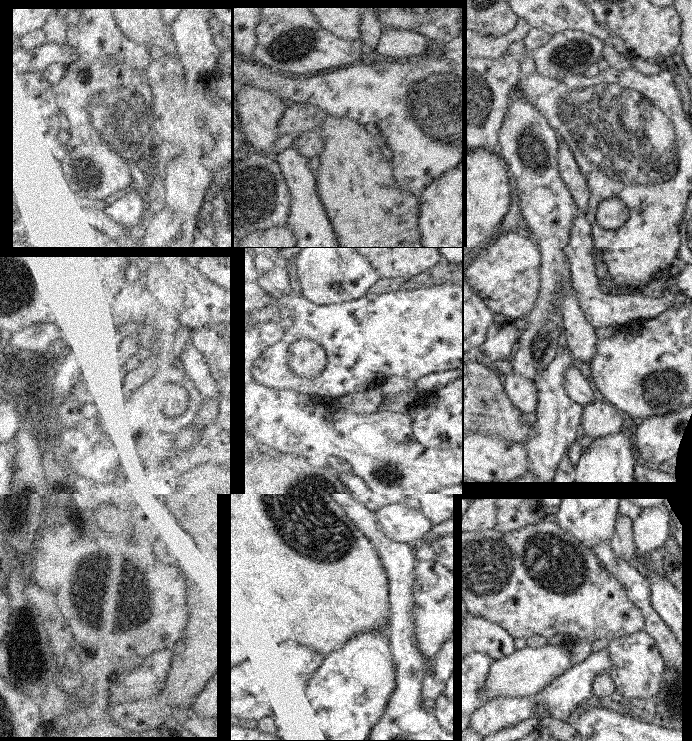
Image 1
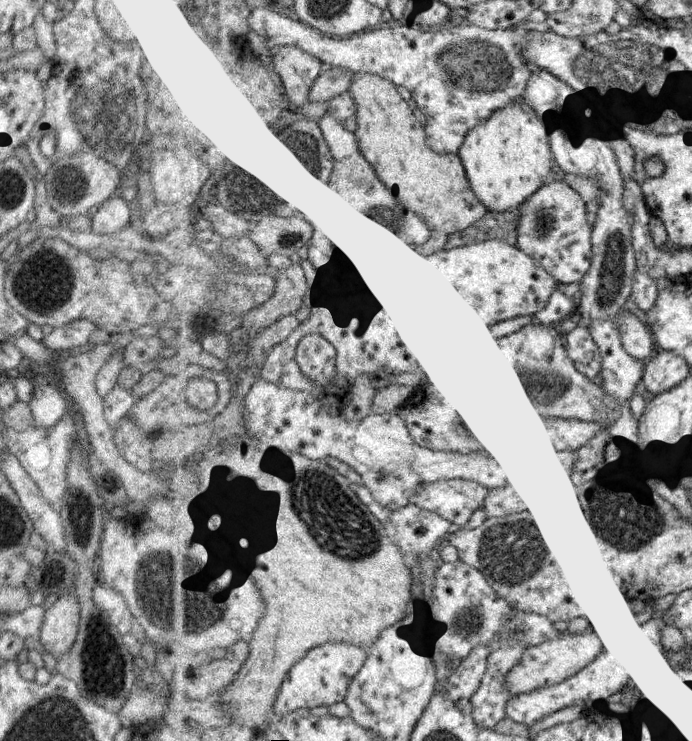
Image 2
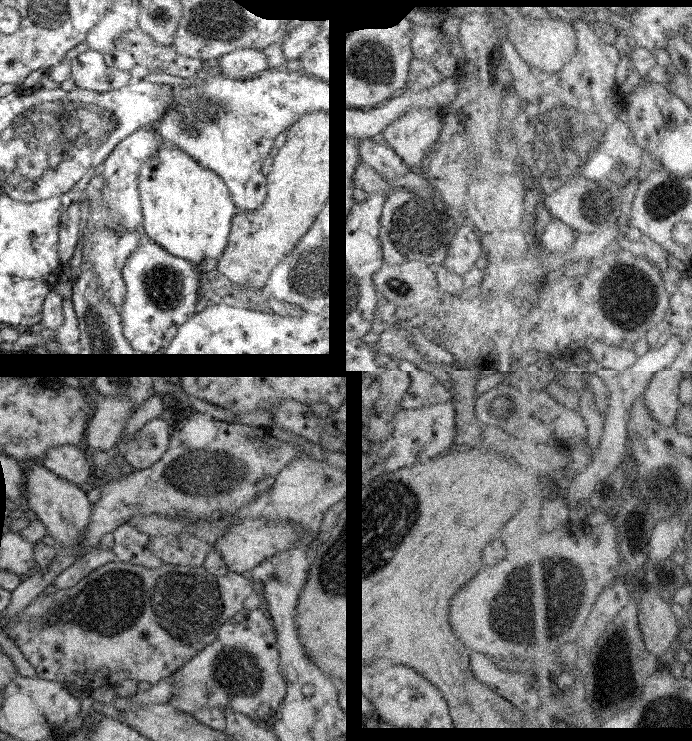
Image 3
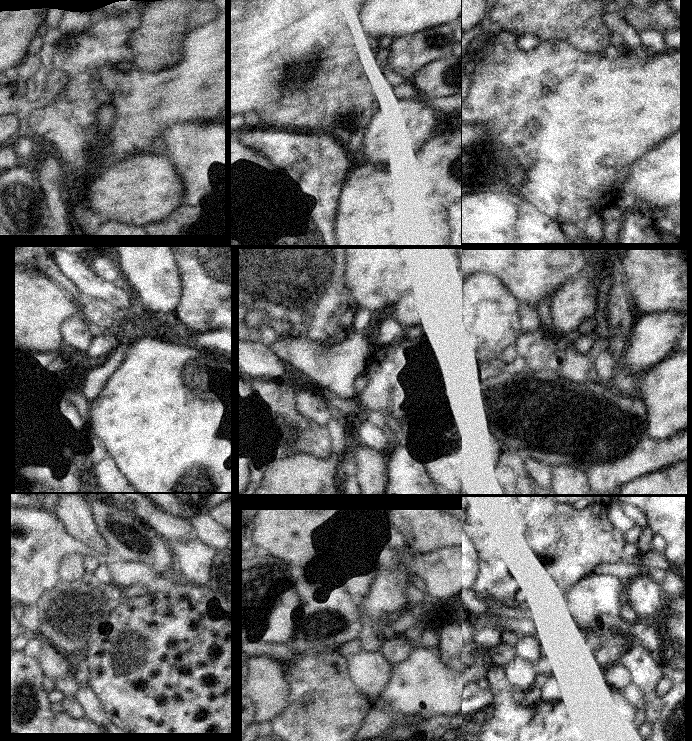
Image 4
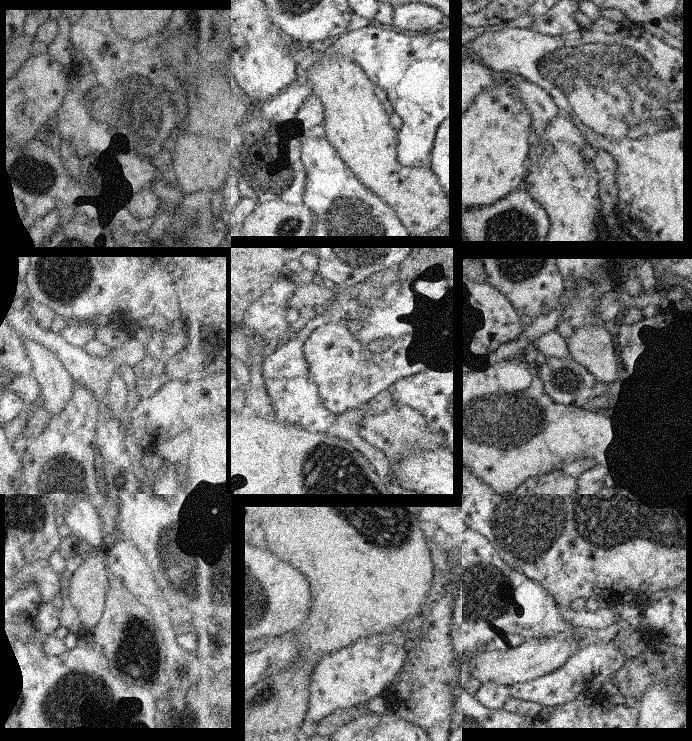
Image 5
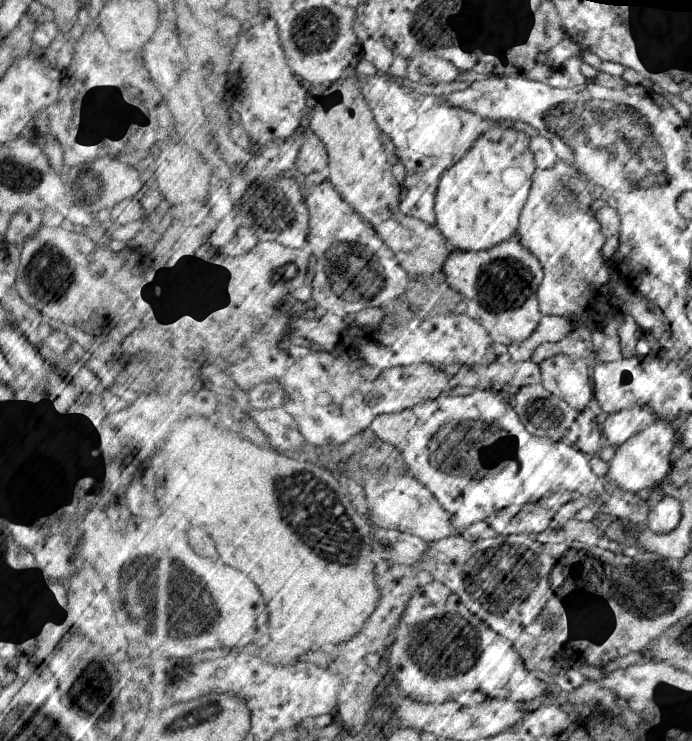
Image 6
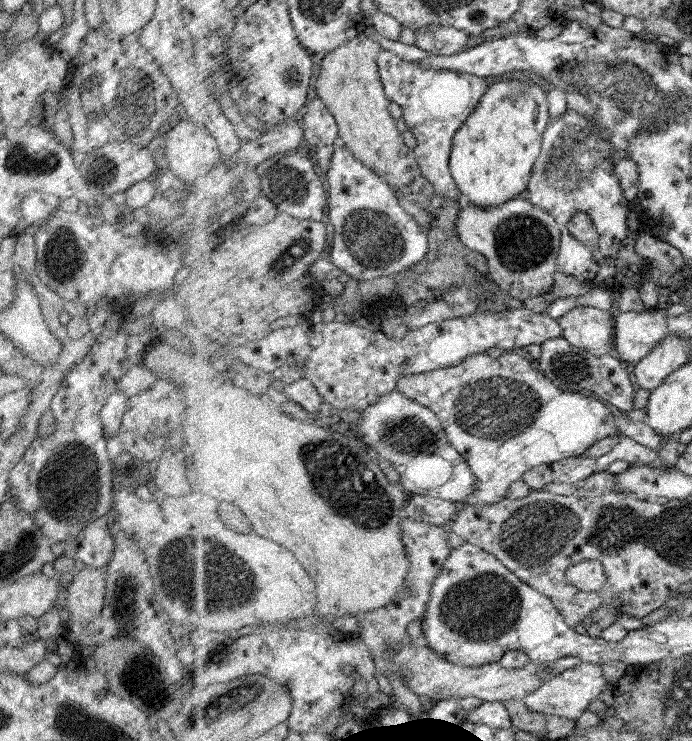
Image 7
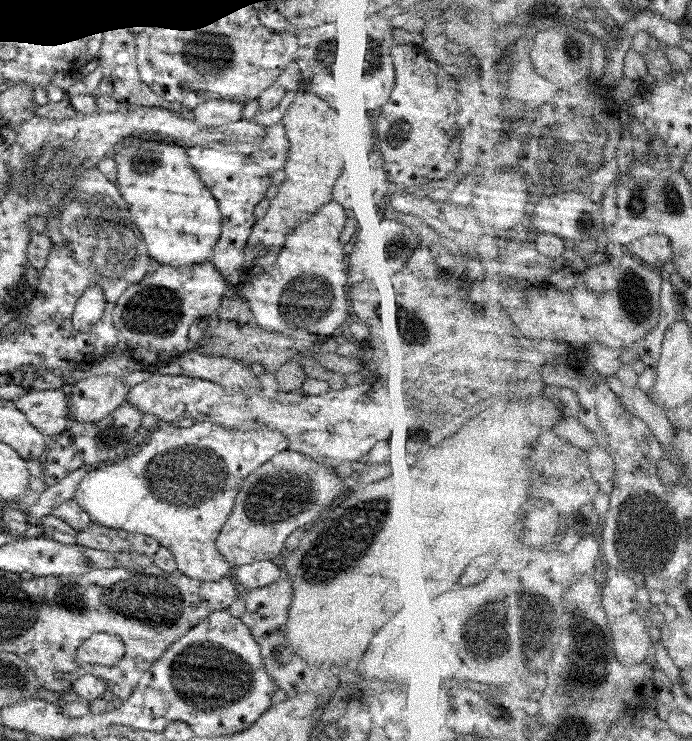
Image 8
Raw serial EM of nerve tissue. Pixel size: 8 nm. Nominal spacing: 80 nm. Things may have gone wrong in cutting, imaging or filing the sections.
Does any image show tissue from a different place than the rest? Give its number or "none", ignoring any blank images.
4

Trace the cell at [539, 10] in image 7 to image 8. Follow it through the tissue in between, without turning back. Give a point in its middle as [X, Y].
[121, 81]

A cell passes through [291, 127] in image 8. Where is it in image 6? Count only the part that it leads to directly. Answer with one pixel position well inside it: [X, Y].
[356, 166]

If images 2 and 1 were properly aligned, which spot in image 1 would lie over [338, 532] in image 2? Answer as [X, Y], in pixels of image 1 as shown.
[309, 530]

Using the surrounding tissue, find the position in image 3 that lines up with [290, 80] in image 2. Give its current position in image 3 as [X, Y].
[420, 148]

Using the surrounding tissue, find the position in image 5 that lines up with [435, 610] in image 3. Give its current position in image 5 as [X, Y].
[317, 590]

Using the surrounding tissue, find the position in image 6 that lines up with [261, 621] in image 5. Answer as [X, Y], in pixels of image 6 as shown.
[208, 633]

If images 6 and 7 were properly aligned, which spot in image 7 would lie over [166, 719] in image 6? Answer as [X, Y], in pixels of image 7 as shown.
[211, 697]

